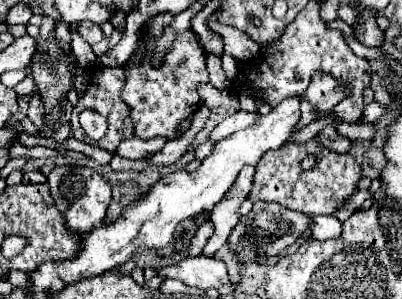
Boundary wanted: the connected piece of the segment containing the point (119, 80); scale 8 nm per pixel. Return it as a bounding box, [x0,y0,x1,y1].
[72,65,134,153]

